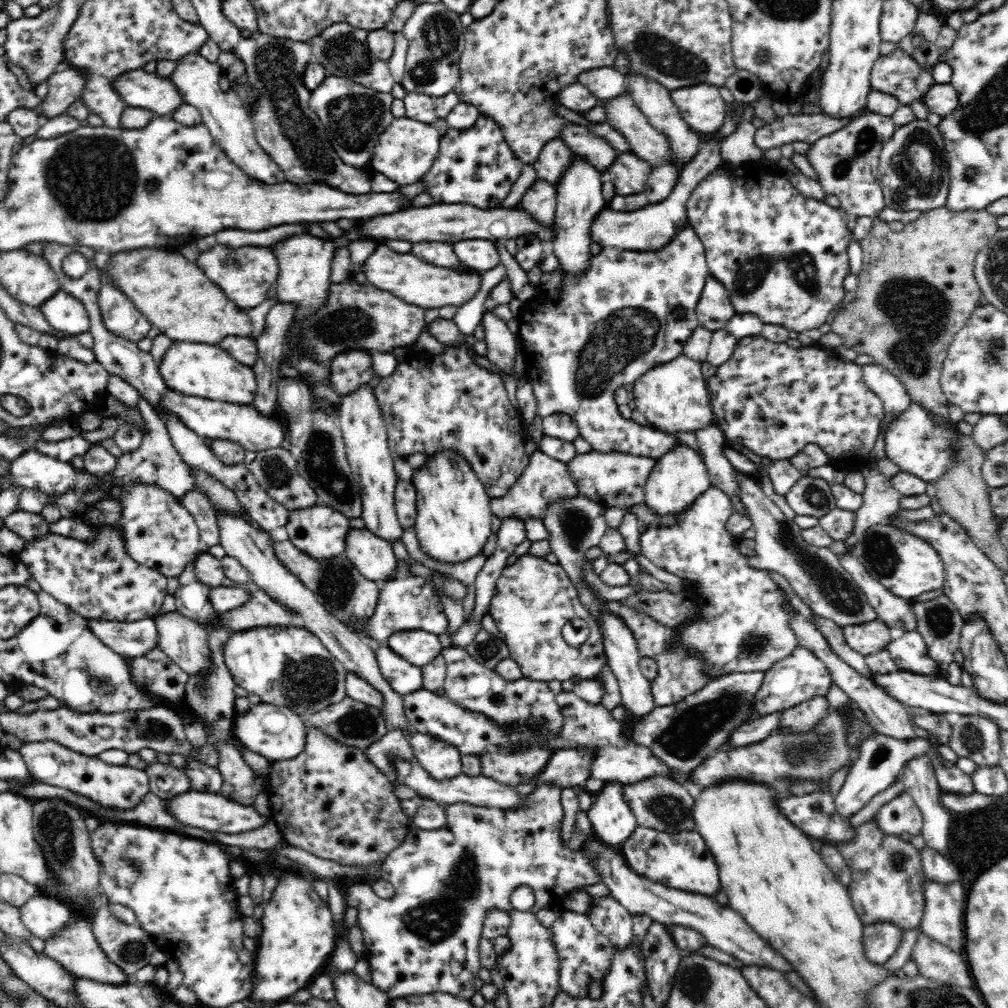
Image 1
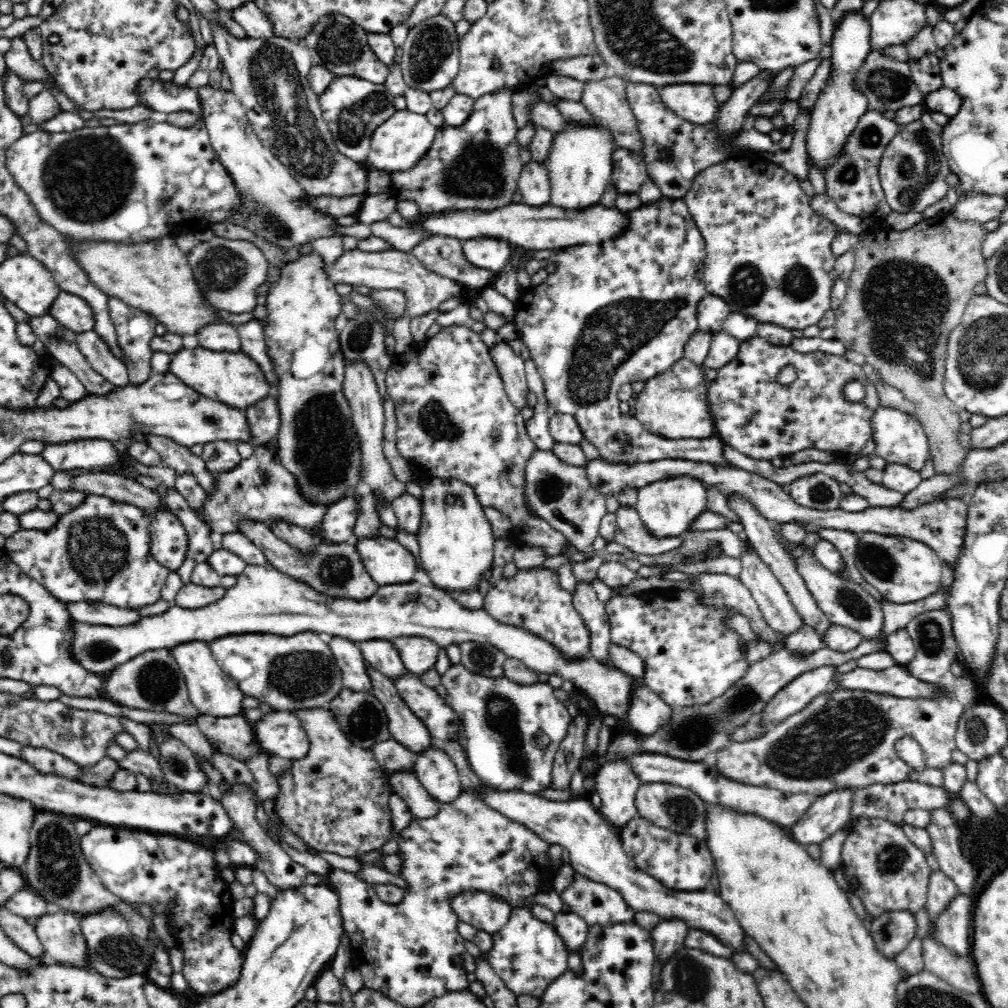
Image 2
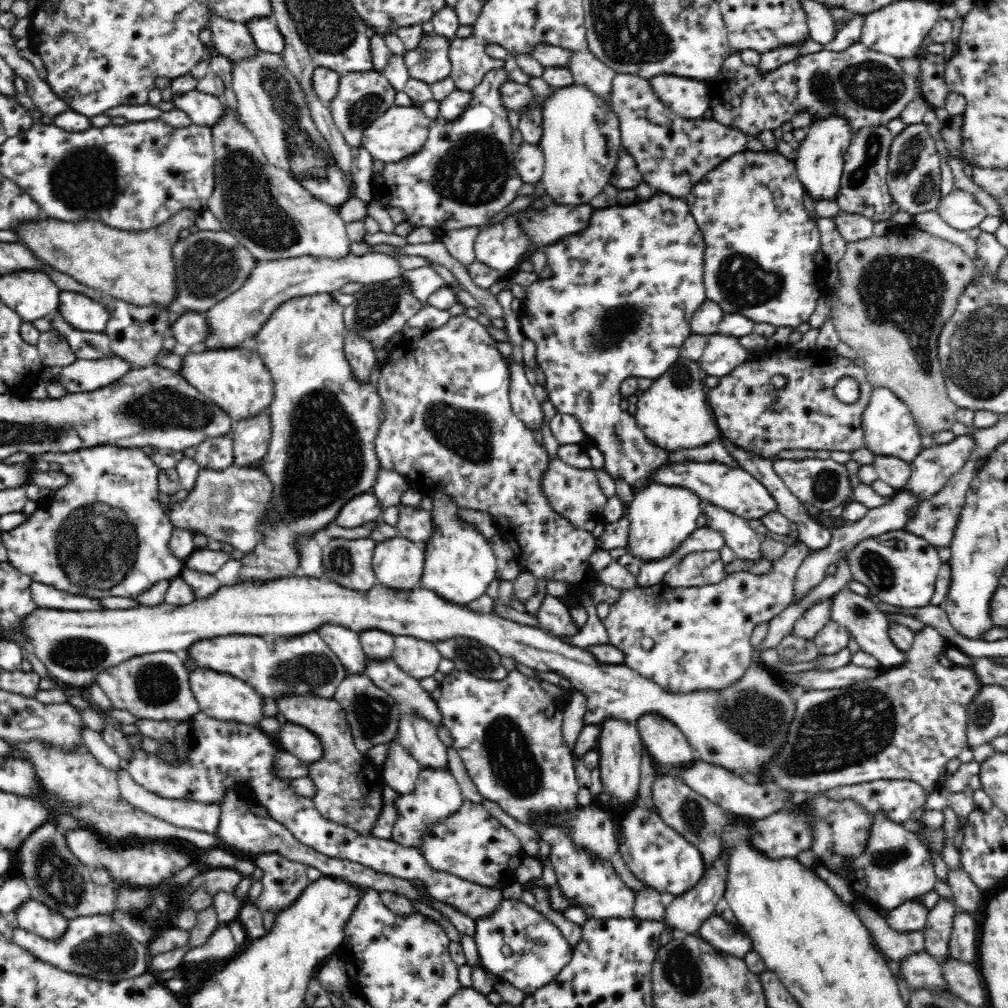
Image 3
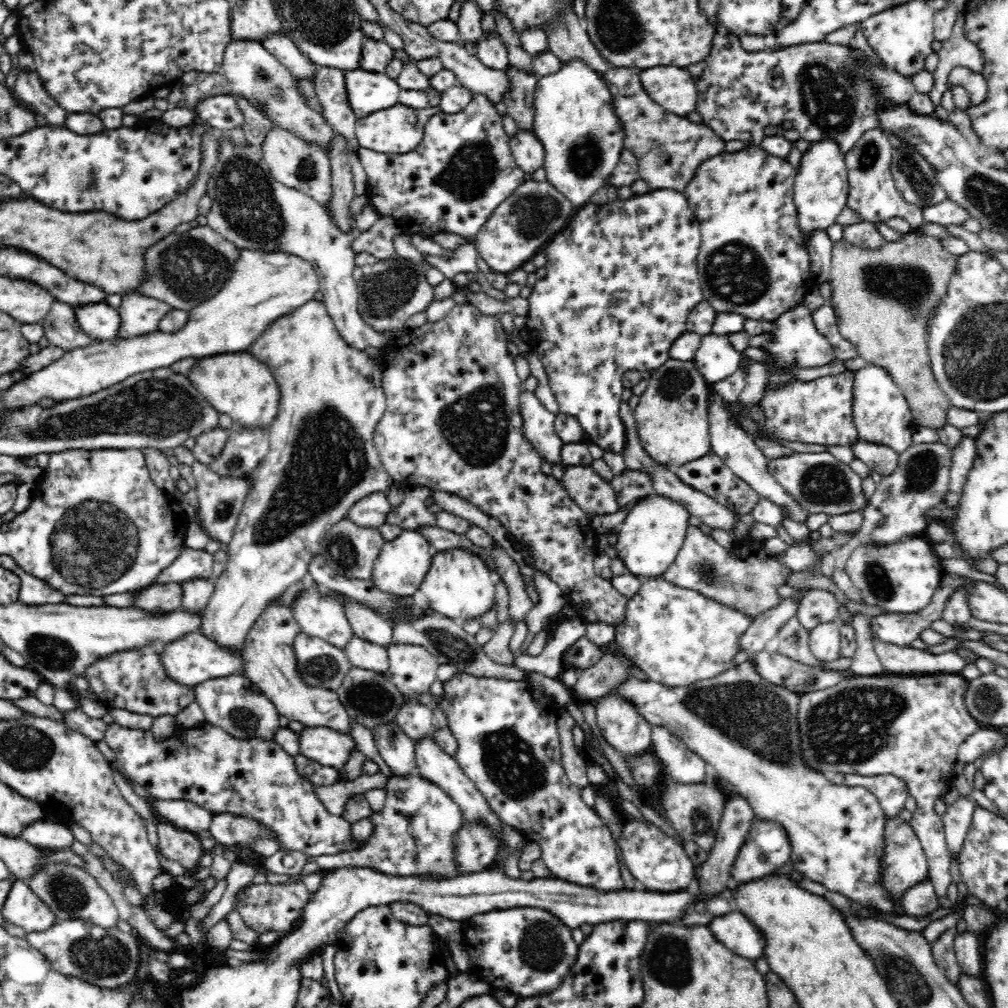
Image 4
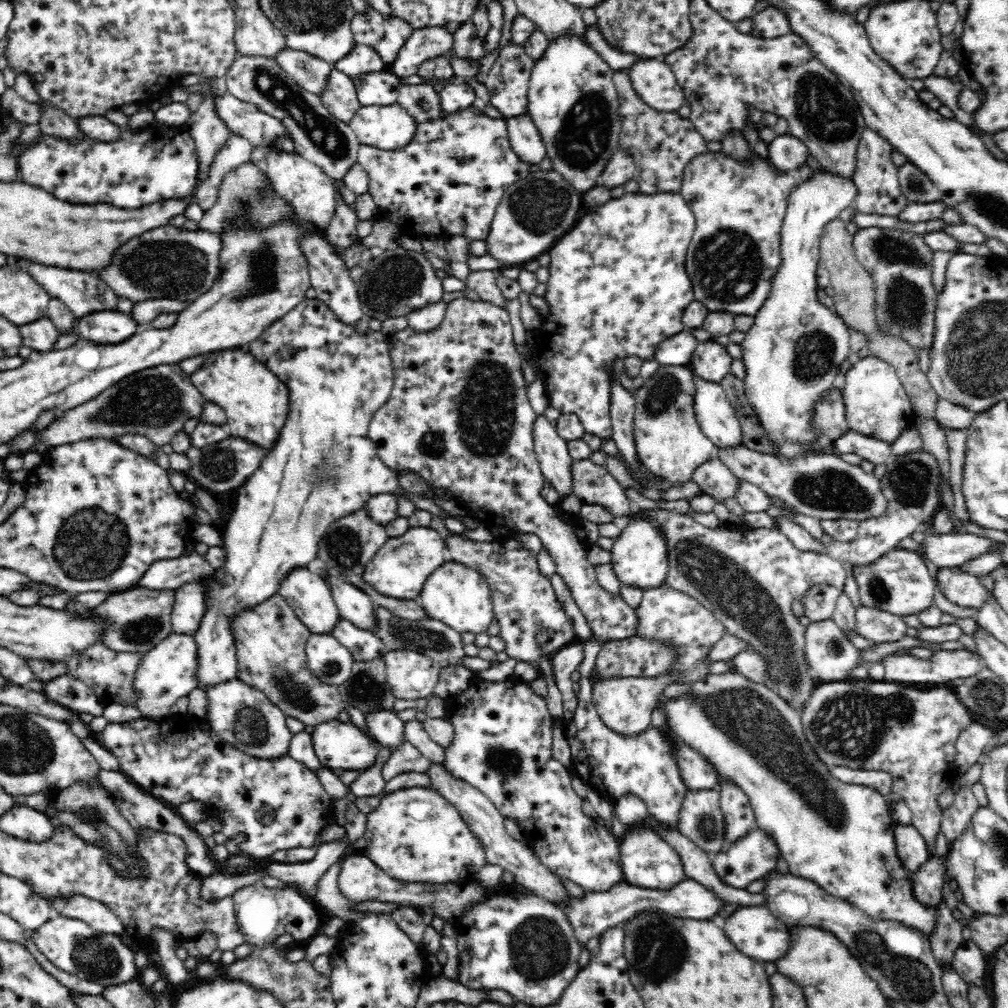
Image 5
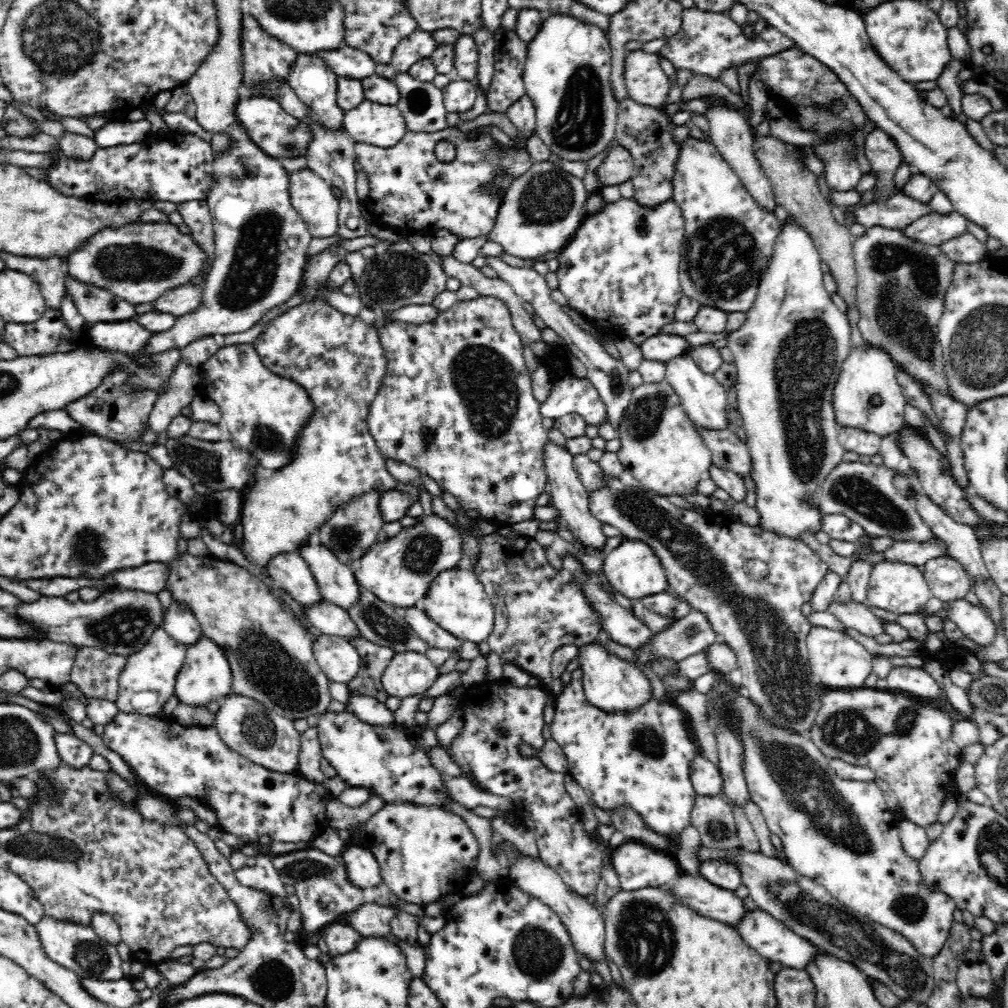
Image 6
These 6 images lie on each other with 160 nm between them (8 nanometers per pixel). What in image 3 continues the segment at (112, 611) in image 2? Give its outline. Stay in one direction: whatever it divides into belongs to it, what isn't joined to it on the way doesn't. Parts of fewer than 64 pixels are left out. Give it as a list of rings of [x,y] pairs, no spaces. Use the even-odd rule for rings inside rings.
[[[32,583],[31,593],[41,608],[72,611],[108,609],[102,604],[101,599],[76,596],[42,583]]]

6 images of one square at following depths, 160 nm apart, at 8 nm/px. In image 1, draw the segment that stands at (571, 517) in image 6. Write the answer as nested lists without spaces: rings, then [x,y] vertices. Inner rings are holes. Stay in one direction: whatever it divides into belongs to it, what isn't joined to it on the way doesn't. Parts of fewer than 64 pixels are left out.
[[[493,312],[484,313],[480,324],[485,332],[488,360],[508,374],[514,366],[518,339],[515,339],[506,321]]]

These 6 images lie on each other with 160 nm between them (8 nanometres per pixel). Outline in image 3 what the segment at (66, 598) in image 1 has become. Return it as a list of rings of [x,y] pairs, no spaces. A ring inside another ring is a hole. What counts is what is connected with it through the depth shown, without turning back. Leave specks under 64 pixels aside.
[[[100,445],[72,452],[42,452],[36,458],[60,464],[61,470],[72,480],[66,488],[55,492],[56,500],[52,504],[41,503],[26,524],[3,532],[6,560],[13,568],[30,577],[34,583],[56,587],[76,596],[98,599],[104,596],[135,599],[157,582],[181,576],[184,562],[173,556],[168,547],[175,527],[168,521],[158,500],[161,469],[148,455],[140,449]]]

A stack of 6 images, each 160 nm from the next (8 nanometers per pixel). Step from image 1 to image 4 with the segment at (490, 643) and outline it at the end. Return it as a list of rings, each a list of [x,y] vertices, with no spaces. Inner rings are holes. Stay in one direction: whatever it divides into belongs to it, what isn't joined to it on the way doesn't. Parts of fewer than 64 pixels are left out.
[[[434,612],[432,615],[426,615],[414,624],[396,623],[392,643],[412,643],[424,646],[441,663],[453,664],[458,671],[472,676],[504,680],[522,680],[522,678],[525,678],[524,671],[520,667],[494,662],[484,652],[483,646],[476,641],[475,636],[467,634],[458,624],[454,624],[451,619],[442,616],[440,613]]]

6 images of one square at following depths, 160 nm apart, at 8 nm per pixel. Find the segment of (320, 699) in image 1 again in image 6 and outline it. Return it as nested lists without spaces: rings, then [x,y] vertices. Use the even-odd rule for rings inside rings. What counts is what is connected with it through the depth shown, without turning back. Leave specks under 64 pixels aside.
[[[158,628],[158,632],[152,634],[152,640],[127,657],[126,666],[119,676],[116,706],[122,712],[164,718],[162,714],[166,712],[170,698],[175,695],[175,682],[185,664],[186,655],[186,644],[174,640],[163,628]],[[322,634],[313,642],[312,652],[329,681],[350,682],[359,671],[360,655],[344,638]]]

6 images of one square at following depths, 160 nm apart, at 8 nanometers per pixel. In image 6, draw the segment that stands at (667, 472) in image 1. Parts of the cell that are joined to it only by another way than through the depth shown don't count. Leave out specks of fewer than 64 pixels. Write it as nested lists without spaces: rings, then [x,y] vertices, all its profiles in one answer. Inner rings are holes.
[[[623,538],[622,542],[614,550],[605,554],[602,560],[605,583],[609,583],[613,590],[630,599],[642,599],[644,596],[670,589],[660,558],[656,557],[652,547],[642,540]]]

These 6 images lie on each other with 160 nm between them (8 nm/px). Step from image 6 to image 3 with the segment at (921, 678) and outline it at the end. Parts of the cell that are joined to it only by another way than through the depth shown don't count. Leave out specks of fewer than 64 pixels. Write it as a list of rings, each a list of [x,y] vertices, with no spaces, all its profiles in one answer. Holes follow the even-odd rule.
[[[846,587],[838,590],[829,600],[831,620],[846,628],[862,651],[871,654],[880,661],[882,669],[899,667],[901,664],[904,664],[907,652],[900,651],[892,643],[889,636],[890,626],[886,615],[877,607],[872,598],[862,596]]]

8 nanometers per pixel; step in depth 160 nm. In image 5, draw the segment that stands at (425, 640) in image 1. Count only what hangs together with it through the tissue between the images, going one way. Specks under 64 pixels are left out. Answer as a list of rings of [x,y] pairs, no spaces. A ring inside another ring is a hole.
[[[415,650],[388,651],[384,658],[386,682],[396,698],[418,700],[434,693],[443,667]]]

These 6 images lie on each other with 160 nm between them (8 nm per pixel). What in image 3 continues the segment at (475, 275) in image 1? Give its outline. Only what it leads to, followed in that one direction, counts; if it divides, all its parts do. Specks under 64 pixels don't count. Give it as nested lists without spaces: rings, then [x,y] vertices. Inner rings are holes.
[[[374,250],[362,255],[348,252],[344,258],[306,255],[271,261],[258,260],[240,292],[234,292],[232,296],[202,313],[211,326],[211,335],[199,349],[228,349],[238,346],[246,338],[255,336],[284,300],[312,294],[332,294],[348,282],[358,282],[363,286],[390,282],[402,276],[403,272],[404,268],[396,255],[390,256]]]

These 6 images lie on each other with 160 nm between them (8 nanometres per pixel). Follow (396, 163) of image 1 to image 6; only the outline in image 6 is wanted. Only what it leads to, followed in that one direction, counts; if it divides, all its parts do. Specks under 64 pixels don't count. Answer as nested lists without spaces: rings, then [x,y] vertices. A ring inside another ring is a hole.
[[[368,99],[344,113],[343,127],[356,143],[379,148],[400,144],[400,140],[409,131],[397,105],[378,104]]]

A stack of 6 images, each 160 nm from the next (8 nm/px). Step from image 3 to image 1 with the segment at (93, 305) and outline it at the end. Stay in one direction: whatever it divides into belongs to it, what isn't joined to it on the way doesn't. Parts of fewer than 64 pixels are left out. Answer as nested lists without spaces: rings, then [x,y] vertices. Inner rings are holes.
[[[60,290],[40,306],[52,328],[68,335],[89,332],[91,325],[86,307],[76,297]]]

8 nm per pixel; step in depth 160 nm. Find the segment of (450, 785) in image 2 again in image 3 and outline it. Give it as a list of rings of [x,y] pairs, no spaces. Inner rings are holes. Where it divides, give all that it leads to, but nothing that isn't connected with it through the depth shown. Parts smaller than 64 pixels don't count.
[[[448,766],[436,769],[422,767],[414,792],[407,795],[398,795],[395,801],[399,810],[399,819],[394,825],[391,839],[398,844],[418,849],[426,828],[436,824],[438,820],[450,816],[452,812],[458,811],[463,804],[464,797],[456,777],[452,775]]]

